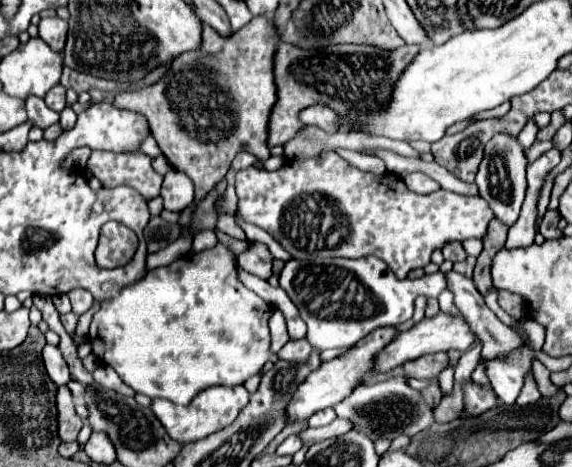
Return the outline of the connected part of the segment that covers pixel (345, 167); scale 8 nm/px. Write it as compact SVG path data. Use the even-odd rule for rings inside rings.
M333 151L305 161L289 159L277 171L255 169L253 165L241 169L235 175L235 191L239 197L239 215L247 223L253 223L267 231L275 241L283 245L285 251L291 253L293 259L315 255L323 241L325 253L331 253L331 257L359 259L375 255L383 259L399 279L405 279L407 273L417 267L425 267L431 261L431 253L435 249L443 249L443 245L449 241L465 241L473 237L483 239L487 225L493 219L489 205L481 197L459 197L457 193L447 193L445 189L429 195L419 195L409 191L401 177L395 177L393 173L365 173L349 165Z

